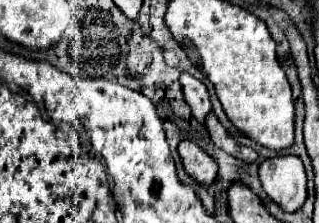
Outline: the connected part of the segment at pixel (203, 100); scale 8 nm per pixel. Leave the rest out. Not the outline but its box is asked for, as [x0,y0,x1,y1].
[180,73,212,123]

